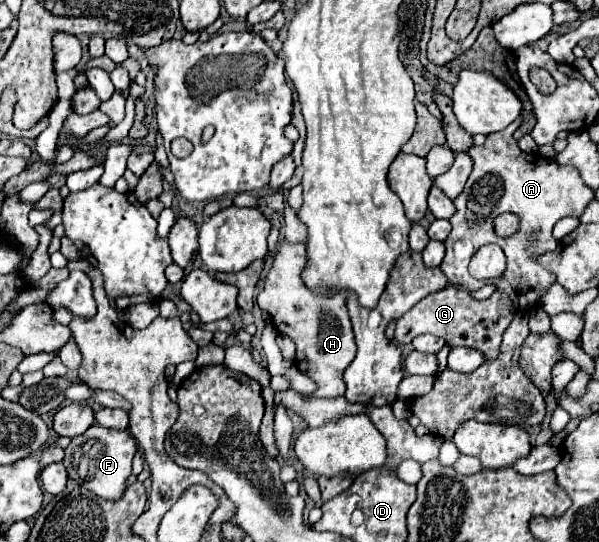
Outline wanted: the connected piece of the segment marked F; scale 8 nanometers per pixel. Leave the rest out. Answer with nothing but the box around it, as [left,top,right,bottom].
[64,423,138,499]

